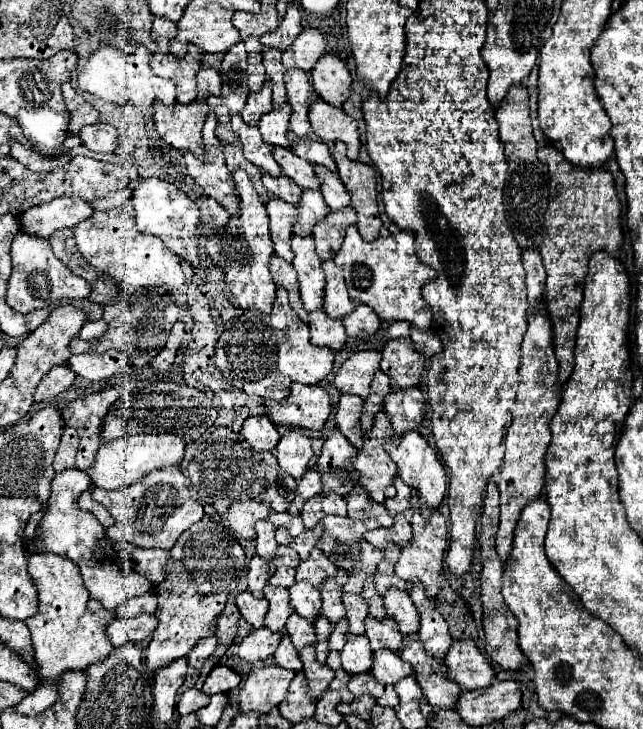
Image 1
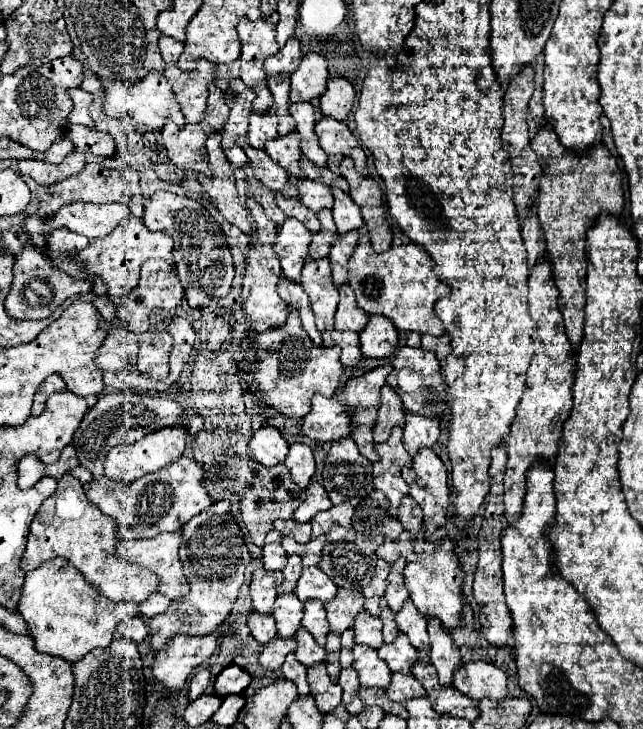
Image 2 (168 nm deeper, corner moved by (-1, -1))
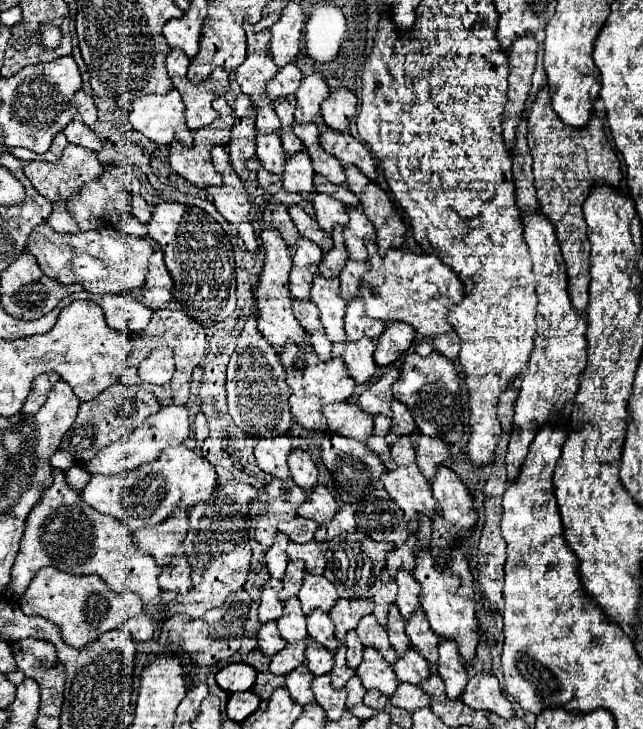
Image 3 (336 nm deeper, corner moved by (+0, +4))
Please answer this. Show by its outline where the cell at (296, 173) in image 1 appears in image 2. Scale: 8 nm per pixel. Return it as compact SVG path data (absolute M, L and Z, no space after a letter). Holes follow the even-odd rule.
M288 176L288 178L296 184L302 204L306 204L312 212L318 212L322 208L332 208L334 198L326 184L314 182L310 178L294 178L294 176Z

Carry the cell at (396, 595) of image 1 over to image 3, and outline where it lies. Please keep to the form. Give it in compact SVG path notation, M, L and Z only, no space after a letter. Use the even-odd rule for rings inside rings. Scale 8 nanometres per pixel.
M423 609L415 611L415 615L407 621L407 637L413 645L413 649L417 649L431 665L437 663L439 655L437 655L437 647L439 647L439 635L435 635L429 629L429 621L425 621L425 613Z

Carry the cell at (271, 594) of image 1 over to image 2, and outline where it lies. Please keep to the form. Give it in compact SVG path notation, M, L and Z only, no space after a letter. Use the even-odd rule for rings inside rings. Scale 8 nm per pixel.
M282 594L276 598L272 616L278 626L278 636L292 638L296 634L302 620L302 608L304 604L298 600L296 594Z

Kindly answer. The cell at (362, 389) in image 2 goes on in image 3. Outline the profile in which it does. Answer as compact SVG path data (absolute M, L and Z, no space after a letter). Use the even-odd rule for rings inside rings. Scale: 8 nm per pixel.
M391 369L387 375L383 375L377 383L373 383L361 397L359 397L359 407L369 413L369 415L387 415L391 411L391 401L393 401L393 391L391 385L397 381L399 371Z

